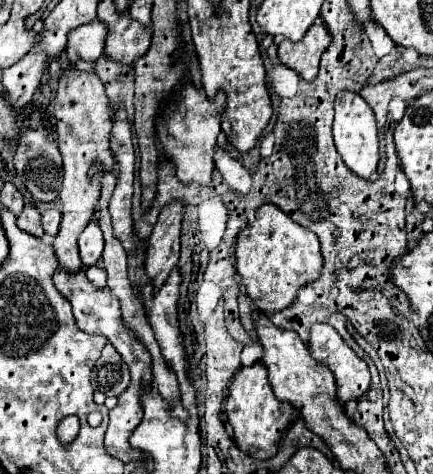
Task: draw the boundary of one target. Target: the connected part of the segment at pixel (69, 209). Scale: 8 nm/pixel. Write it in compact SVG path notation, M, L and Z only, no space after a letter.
M79 60L75 63L76 69L65 69L59 75L57 95L55 95L55 119L57 119L57 137L59 149L63 155L63 187L59 193L63 205L63 219L59 235L55 237L55 255L57 261L69 269L77 271L81 267L77 237L87 227L95 213L95 205L99 199L99 179L89 179L89 169L95 161L101 161L105 167L113 169L113 153L109 149L109 135L111 135L111 107L105 95L105 87L95 73L95 63Z

